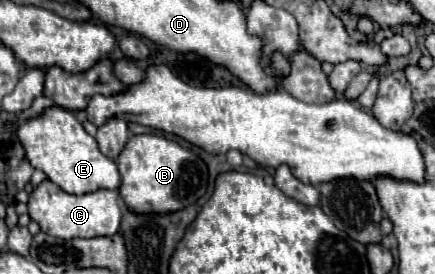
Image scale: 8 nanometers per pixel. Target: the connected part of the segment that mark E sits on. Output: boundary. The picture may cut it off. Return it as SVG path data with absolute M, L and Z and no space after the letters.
M56 105L46 109L42 115L24 121L18 127L16 137L22 143L30 165L44 171L46 177L66 193L84 195L96 189L118 189L120 185L116 163L100 153L96 139L84 131L80 121L68 109Z

